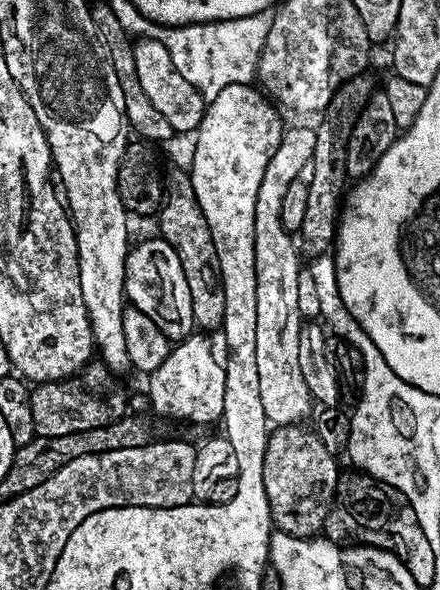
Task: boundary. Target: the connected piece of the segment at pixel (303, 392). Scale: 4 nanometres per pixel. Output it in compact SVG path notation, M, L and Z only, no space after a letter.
M294 126L291 130L289 127L282 135L280 148L276 148L272 160L268 160L268 166L264 168L264 180L260 180L260 192L256 195L256 372L260 376L260 400L264 403L264 416L267 423L275 427L293 426L309 419L312 414L308 384L304 384L304 376L300 376L300 332L304 319L297 307L299 247L291 231L286 230L280 220L280 204L284 204L284 192L288 192L288 184L299 181L309 167L314 147L316 134L310 126Z

